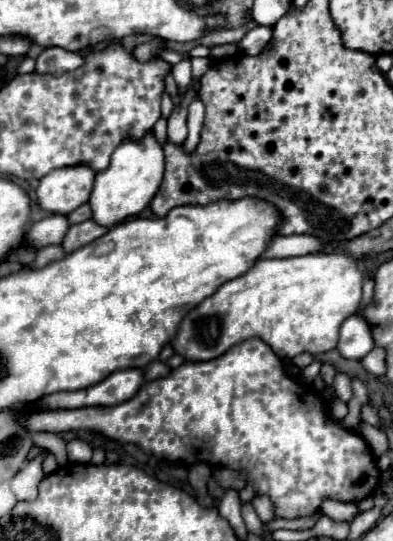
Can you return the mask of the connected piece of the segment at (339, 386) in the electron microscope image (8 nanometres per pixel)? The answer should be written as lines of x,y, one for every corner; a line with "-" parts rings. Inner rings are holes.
337,374
337,376
335,376
333,390
335,390
335,396
339,396
339,400
343,400
343,402
349,402
353,395
351,378
349,378
347,374

